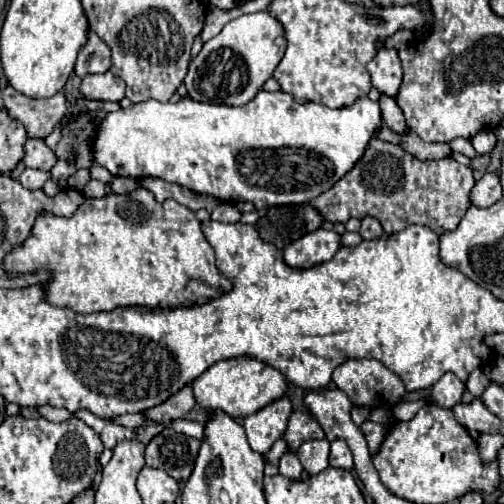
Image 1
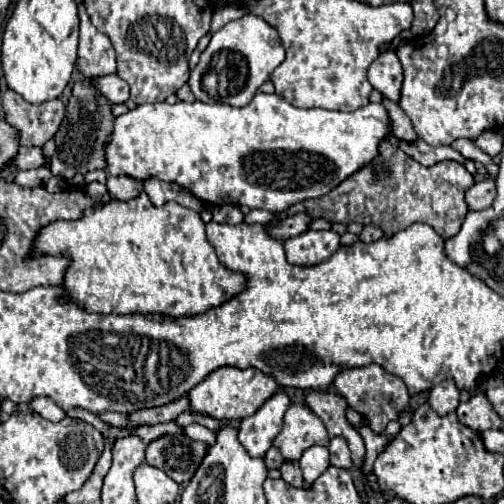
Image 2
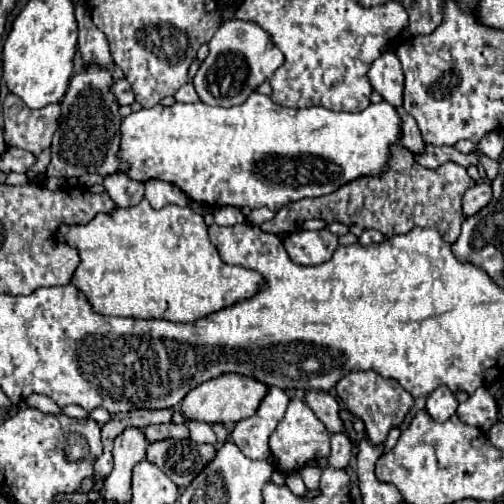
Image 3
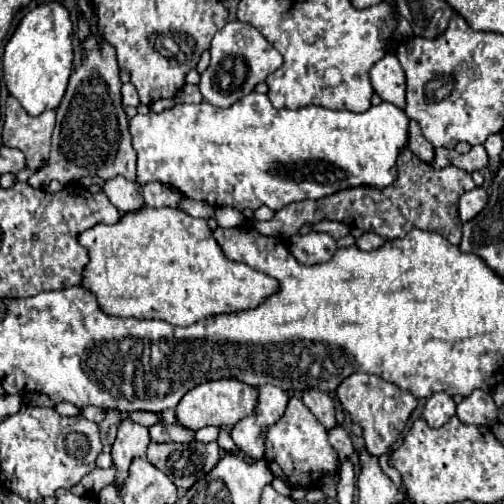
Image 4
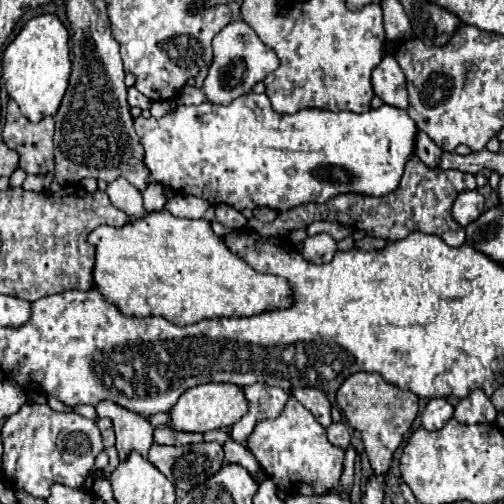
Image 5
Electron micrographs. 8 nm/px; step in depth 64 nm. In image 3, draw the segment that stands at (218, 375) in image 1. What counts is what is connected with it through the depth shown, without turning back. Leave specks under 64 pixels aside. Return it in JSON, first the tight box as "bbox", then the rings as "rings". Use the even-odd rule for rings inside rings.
{"bbox":[180,374,268,424],"rings":[[[224,374],[214,380],[208,380],[194,390],[186,394],[186,398],[180,404],[180,414],[184,416],[186,422],[206,422],[206,424],[236,424],[244,418],[250,418],[260,400],[264,398],[264,392],[268,386],[248,380],[246,376],[236,376],[236,374]]]}

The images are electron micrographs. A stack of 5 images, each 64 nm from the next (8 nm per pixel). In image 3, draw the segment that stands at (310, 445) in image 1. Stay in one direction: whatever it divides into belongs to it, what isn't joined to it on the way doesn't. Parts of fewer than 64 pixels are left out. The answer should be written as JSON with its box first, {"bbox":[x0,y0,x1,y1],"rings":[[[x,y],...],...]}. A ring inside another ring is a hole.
{"bbox":[300,460,326,492],"rings":[[[316,460],[312,464],[308,464],[300,474],[304,478],[304,484],[310,492],[316,492],[318,490],[318,482],[320,482],[320,474],[322,470],[326,468],[326,460]]]}

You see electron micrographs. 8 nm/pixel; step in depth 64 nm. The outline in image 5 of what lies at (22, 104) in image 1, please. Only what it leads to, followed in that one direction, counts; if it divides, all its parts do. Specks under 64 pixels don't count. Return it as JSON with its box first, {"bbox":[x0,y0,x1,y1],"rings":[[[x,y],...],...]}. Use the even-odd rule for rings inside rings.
{"bbox":[2,100,54,174],"rings":[[[14,100],[8,102],[6,124],[2,128],[2,142],[20,154],[20,170],[26,174],[54,174],[54,118],[44,118],[40,124],[28,122]]]}

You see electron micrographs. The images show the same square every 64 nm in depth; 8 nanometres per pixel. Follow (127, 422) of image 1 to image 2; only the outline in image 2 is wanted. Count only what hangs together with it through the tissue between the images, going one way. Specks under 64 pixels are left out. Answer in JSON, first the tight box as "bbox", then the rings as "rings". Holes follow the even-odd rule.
{"bbox":[98,412,126,426],"rings":[[[102,412],[98,418],[110,426],[126,426],[126,416],[124,414],[114,414],[114,412]]]}

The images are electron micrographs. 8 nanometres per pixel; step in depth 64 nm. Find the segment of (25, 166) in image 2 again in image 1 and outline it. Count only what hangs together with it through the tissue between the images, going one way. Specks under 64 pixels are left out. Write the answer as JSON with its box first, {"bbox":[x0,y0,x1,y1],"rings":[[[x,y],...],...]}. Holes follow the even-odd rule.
{"bbox":[22,140,56,170],"rings":[[[28,140],[24,144],[24,158],[22,164],[26,168],[40,168],[40,170],[50,170],[56,164],[54,152],[44,144],[44,140]]]}

